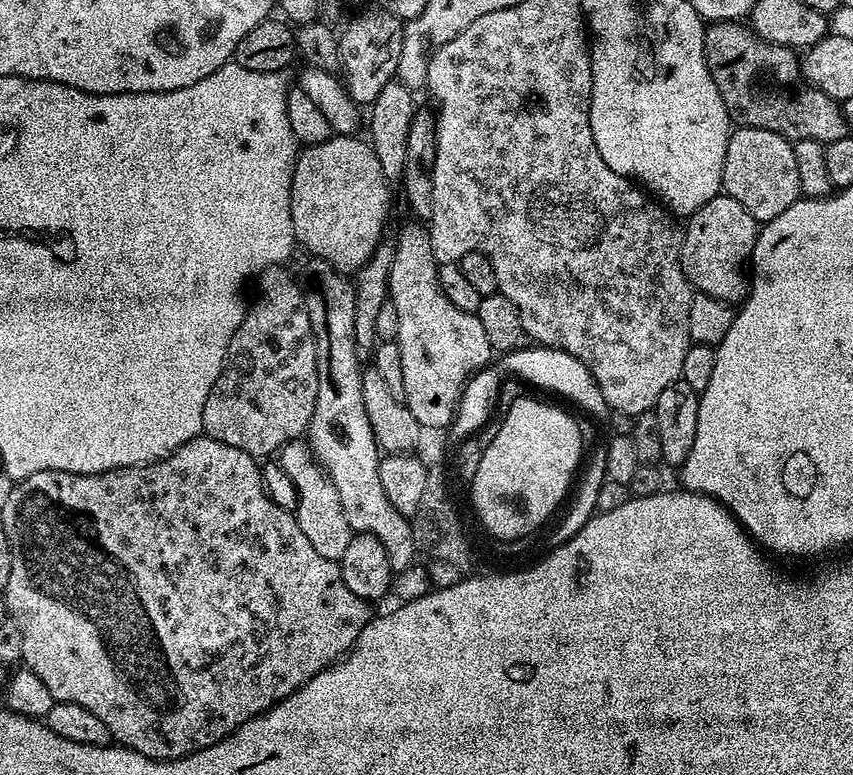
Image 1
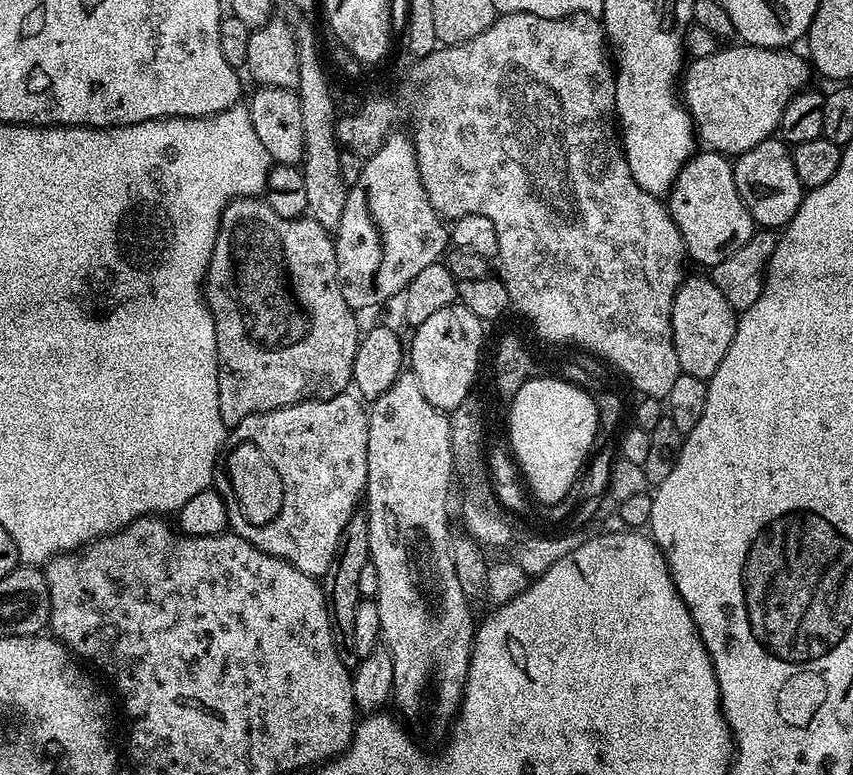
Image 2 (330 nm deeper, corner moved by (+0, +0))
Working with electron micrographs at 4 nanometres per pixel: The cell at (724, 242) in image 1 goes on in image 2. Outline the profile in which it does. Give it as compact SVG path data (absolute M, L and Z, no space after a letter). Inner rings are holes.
M697 151L682 166L666 197L668 213L682 234L685 253L705 266L730 258L738 246L746 246L754 231L750 210L742 202L738 186L734 186L732 165L733 161L723 152Z

